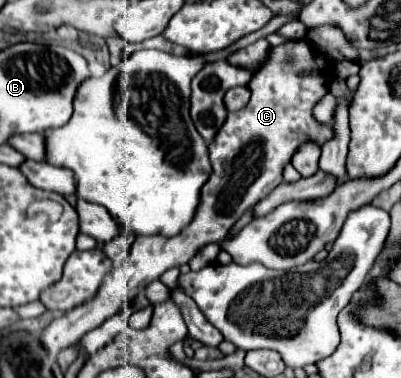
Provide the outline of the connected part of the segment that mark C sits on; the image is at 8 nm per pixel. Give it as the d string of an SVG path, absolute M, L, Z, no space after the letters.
M288 40L280 46L272 46L268 58L264 60L264 64L260 68L262 70L258 70L248 84L248 88L252 92L250 102L242 110L230 112L228 118L226 118L226 124L222 124L222 128L218 130L218 136L214 136L214 140L208 144L210 162L212 162L212 176L202 188L202 204L198 206L198 214L194 216L194 220L178 236L172 236L172 238L166 238L166 236L136 236L136 242L132 244L128 258L105 276L96 296L90 301L64 312L64 316L52 320L40 332L38 342L46 348L46 352L50 352L50 356L56 356L60 350L74 346L86 332L98 328L98 324L102 324L106 318L122 312L124 308L130 308L133 314L132 306L126 303L126 300L134 300L138 292L142 292L152 280L158 280L166 270L188 264L190 258L202 246L206 246L210 242L222 242L226 238L226 232L232 228L232 224L248 208L252 208L258 200L268 196L282 182L284 166L292 162L294 152L298 152L298 148L302 144L314 142L314 144L322 146L328 138L332 140L332 134L334 134L332 124L320 124L312 116L312 108L316 106L316 102L322 96L328 94L328 60L326 60L326 56L320 54L320 52L314 52L314 48L310 48L310 44L306 40L296 40L296 42Z

